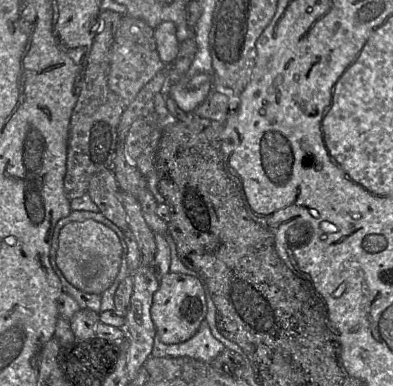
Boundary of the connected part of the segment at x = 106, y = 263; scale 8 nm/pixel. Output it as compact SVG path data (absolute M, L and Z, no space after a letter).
M94 220L67 224L57 236L54 261L63 277L75 288L102 294L117 277L122 259L122 245L118 235L109 227Z

